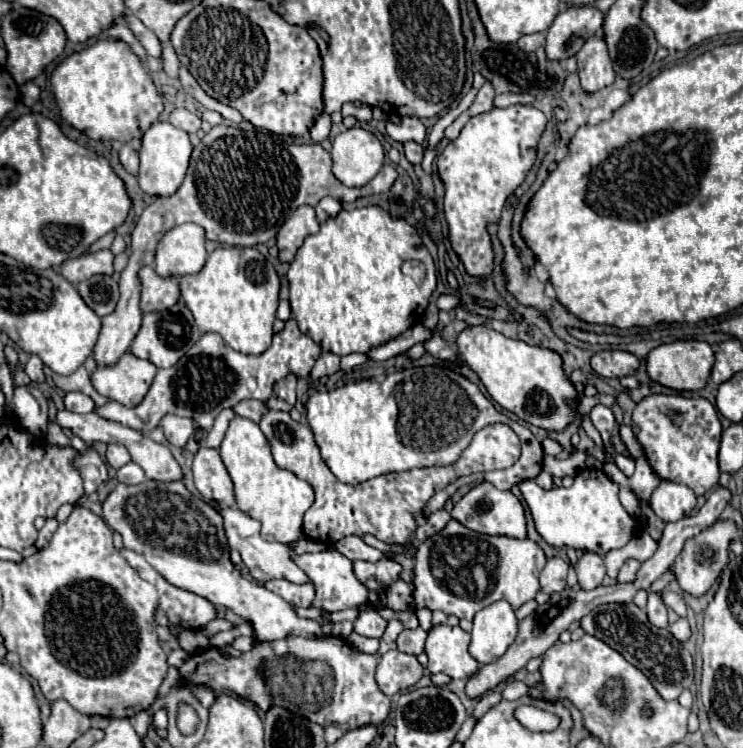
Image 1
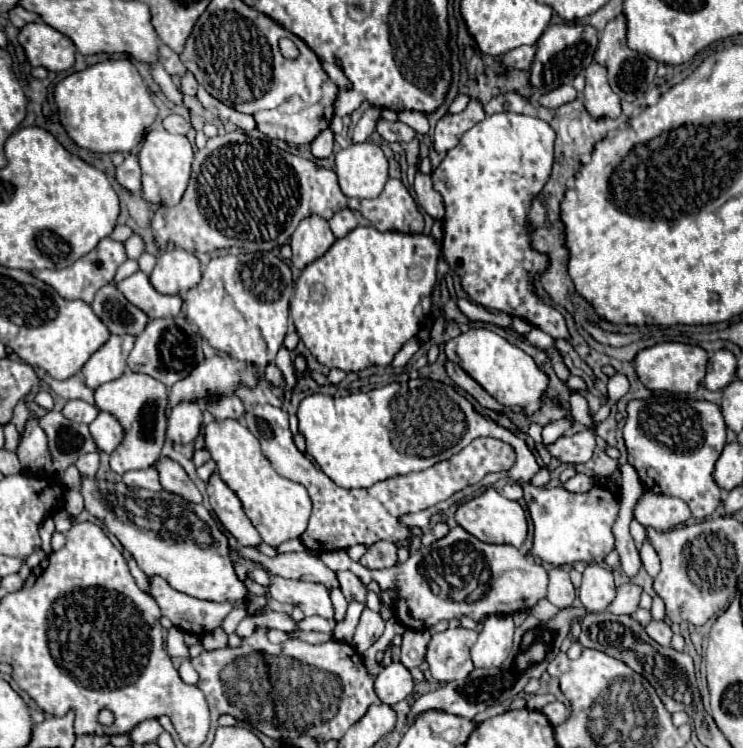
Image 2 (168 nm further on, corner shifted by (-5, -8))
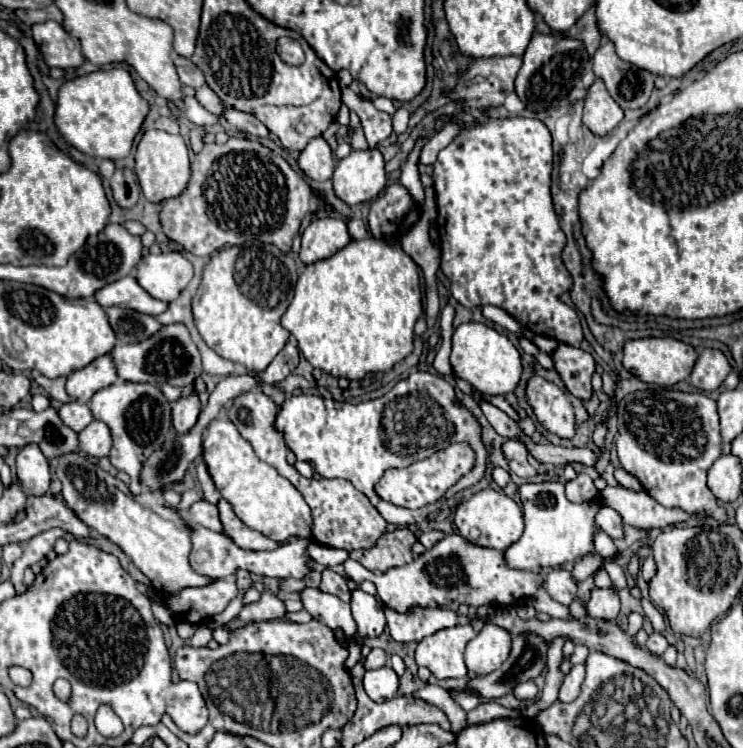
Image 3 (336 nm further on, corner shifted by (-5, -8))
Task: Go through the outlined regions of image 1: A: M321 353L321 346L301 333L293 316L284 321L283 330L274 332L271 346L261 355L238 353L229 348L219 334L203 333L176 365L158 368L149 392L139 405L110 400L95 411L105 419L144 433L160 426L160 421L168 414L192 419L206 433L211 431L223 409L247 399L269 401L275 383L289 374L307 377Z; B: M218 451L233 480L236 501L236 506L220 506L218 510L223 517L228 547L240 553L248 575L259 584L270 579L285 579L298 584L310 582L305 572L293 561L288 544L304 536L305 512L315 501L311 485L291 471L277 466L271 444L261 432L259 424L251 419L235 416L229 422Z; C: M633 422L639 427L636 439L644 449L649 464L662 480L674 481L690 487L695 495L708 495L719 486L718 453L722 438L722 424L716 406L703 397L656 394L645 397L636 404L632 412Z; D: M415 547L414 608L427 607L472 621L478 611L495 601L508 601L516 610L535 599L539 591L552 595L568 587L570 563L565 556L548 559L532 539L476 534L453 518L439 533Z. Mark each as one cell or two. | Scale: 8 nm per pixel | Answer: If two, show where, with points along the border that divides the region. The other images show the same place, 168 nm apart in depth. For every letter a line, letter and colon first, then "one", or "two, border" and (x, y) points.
A: one
B: two, border (236, 505), (242, 512), (254, 518), (261, 525), (259, 533), (263, 538), (287, 544)
C: one
D: two, border (548, 559), (539, 574), (540, 588), (542, 590)

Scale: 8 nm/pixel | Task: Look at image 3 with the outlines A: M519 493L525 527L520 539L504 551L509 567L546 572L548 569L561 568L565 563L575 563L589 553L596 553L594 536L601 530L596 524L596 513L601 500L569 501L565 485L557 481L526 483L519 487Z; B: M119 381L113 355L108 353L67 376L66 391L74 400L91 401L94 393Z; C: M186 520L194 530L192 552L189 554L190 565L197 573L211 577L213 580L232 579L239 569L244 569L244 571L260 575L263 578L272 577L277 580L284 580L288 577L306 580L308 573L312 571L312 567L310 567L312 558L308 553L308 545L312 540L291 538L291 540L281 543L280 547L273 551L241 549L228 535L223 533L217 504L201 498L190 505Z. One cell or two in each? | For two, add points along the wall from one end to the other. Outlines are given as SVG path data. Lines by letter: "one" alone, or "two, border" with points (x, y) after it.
A: one
B: one
C: two, border (193, 526), (199, 524), (211, 530), (222, 532)

